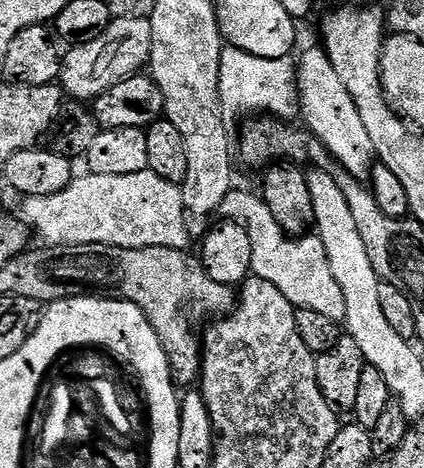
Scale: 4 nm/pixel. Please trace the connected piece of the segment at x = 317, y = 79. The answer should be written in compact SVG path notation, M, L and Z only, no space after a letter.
M226 46L221 53L219 69L219 87L221 89L221 105L230 114L270 115L282 121L293 121L299 111L297 103L297 79L301 82L301 115L305 118L304 126L325 146L334 160L342 163L344 170L354 179L364 180L372 172L375 162L371 136L359 118L359 109L355 109L355 101L351 101L351 93L343 86L339 73L335 73L335 65L327 57L324 46L309 47L301 55L301 68L296 69L294 60L287 58L261 58L241 49Z

